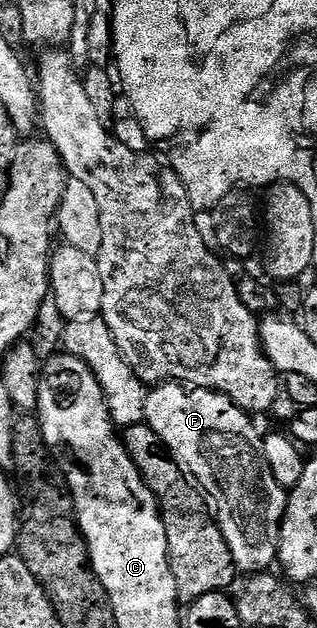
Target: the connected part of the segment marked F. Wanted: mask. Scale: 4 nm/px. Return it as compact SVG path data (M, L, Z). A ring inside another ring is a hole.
M163 383L154 386L145 397L144 401L144 417L146 425L155 430L159 434L159 441L163 441L166 450L176 453L182 460L182 466L190 473L192 480L196 486L207 496L208 502L211 504L212 514L217 521L217 528L223 533L223 537L227 541L227 545L231 549L231 557L233 558L233 566L241 573L265 573L270 570L269 567L278 562L277 542L281 536L281 519L285 515L285 505L287 502L287 491L280 487L272 476L271 469L267 465L264 453L261 451L262 436L257 435L257 431L253 428L250 412L245 411L242 407L237 407L231 400L218 393L218 391L208 391L202 387L192 388L188 385L179 383Z

